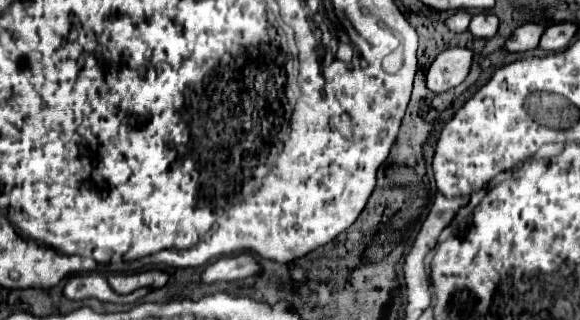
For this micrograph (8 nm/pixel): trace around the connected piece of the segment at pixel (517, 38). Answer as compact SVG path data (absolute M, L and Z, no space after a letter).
M525 22L505 42L505 50L509 50L509 52L525 52L525 50L537 48L539 46L539 38L543 36L543 30L545 30L545 24Z

